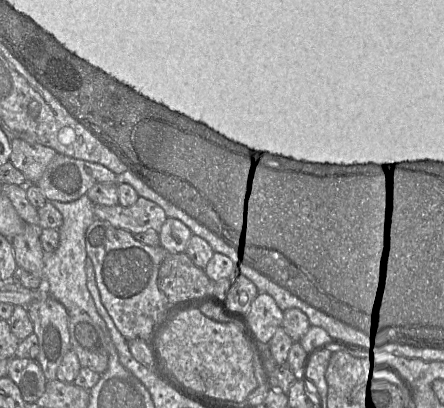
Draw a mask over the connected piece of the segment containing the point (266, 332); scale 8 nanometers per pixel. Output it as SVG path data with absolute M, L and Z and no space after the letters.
M260 294L247 315L252 338L262 349L265 349L276 330L282 325L283 311L271 296Z

